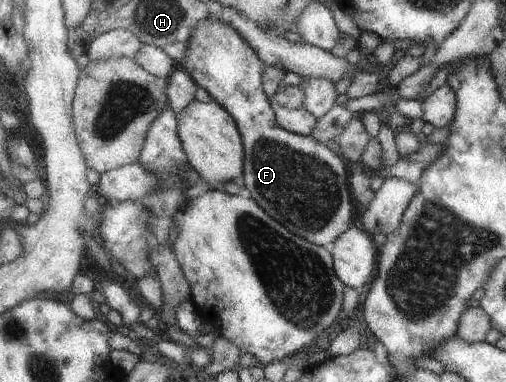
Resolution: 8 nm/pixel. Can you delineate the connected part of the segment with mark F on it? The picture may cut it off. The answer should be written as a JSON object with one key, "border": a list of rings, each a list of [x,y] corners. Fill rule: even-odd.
{"border":[[[212,16],[212,19],[204,19],[197,24],[182,64],[188,68],[198,86],[202,86],[212,100],[220,103],[237,121],[245,145],[245,172],[240,181],[245,192],[294,234],[317,245],[336,242],[352,226],[354,214],[348,167],[332,147],[319,143],[314,137],[290,132],[278,124],[277,112],[270,106],[263,87],[263,72],[267,64],[259,58],[254,48],[234,27]]]}

